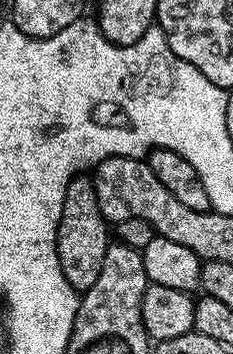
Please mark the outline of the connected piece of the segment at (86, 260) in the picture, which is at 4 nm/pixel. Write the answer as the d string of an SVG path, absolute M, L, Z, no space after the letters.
M77 176L66 188L66 200L62 204L62 216L58 232L54 235L54 244L58 248L60 271L66 280L70 280L78 292L88 290L90 284L98 280L98 272L102 272L102 260L106 260L106 248L110 244L110 223L98 208L98 196L94 192L91 177Z

